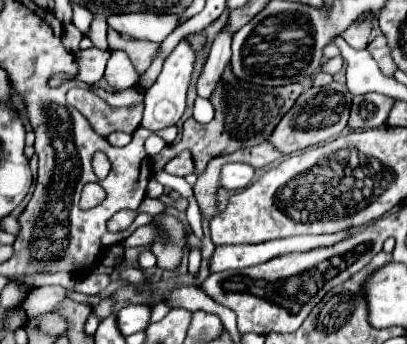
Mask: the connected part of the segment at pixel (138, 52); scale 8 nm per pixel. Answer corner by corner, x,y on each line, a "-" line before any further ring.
109,29
107,33
107,39
109,39
109,47
117,47
117,49
123,49
133,67
137,69
137,73
145,73
151,65
151,61
157,57
159,53
159,47
161,43
151,43
151,41
133,41
133,39
127,39
123,35
119,35
115,29

